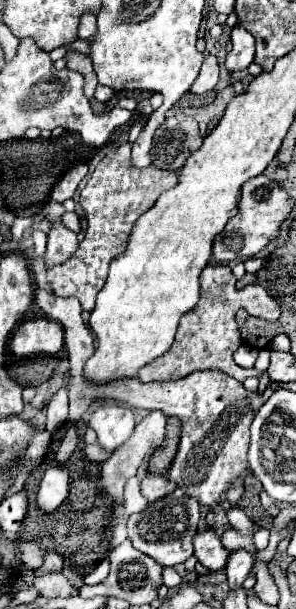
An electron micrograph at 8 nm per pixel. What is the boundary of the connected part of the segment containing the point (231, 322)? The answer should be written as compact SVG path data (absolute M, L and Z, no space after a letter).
M223 264L207 266L201 272L201 302L181 318L173 346L163 356L155 358L151 364L147 364L147 366L143 366L143 370L139 370L137 378L141 382L179 380L197 370L221 370L239 382L243 382L249 376L259 376L257 370L245 370L245 368L237 366L233 360L233 352L241 346L239 330L235 324L235 314L241 306L251 306L251 310L253 310L253 308L263 308L263 304L273 304L273 320L277 320L279 306L267 294L267 290L263 286L251 284L251 286L245 286L243 290L237 290L235 282L237 282L237 278L233 276L231 268L223 266Z

